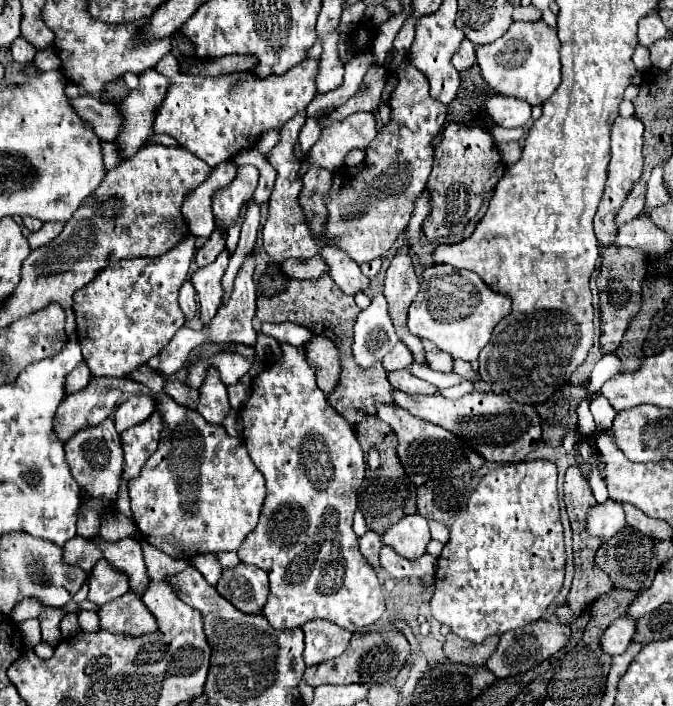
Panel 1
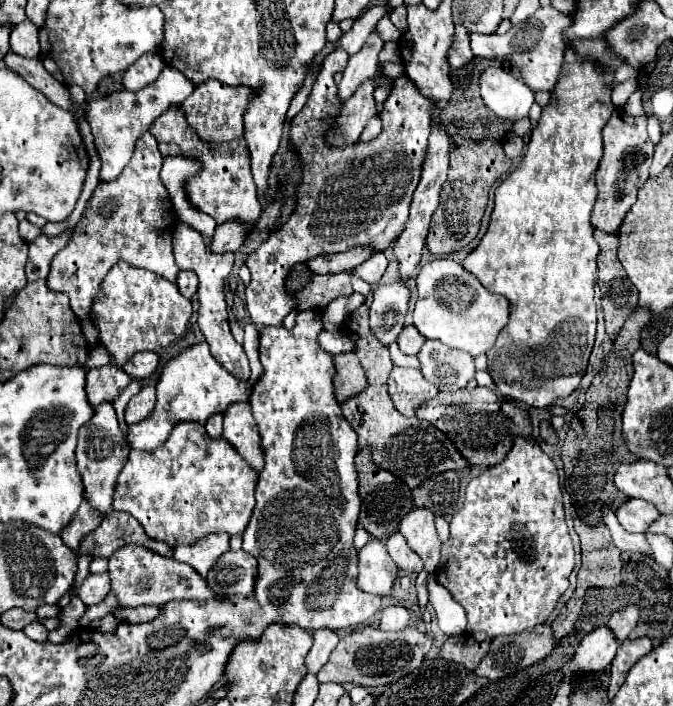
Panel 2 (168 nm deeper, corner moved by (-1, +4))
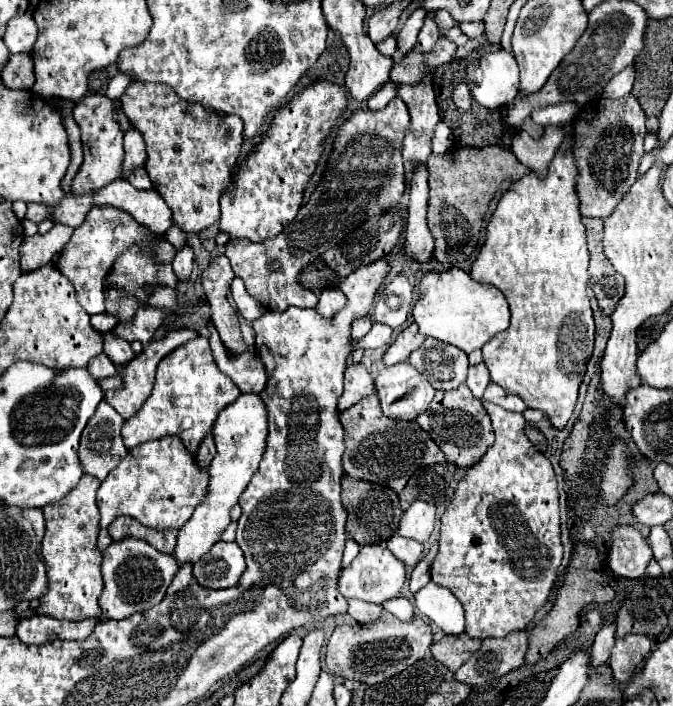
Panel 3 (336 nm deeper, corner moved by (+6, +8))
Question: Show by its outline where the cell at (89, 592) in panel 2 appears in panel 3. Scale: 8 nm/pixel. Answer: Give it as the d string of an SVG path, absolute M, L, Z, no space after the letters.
M84 475L74 491L60 499L60 503L52 503L44 507L46 519L46 535L42 539L42 555L46 561L48 573L48 593L40 599L42 605L38 607L40 615L56 617L56 619L72 619L80 621L86 617L102 617L98 607L98 597L102 593L102 573L100 563L102 555L96 549L98 537L98 521L100 511L96 505L96 491L100 481L90 475Z

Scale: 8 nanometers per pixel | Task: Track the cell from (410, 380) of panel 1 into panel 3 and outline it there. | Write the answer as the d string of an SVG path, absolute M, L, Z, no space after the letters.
M406 361L382 369L374 383L382 411L392 419L416 419L434 399L428 379Z

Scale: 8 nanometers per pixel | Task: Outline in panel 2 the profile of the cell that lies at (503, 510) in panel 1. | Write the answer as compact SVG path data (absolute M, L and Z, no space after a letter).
M517 437L513 439L513 447L509 451L509 455L489 467L485 473L477 475L475 479L471 479L471 483L467 485L467 495L465 495L465 505L459 513L455 513L455 517L451 519L451 537L445 543L445 549L441 545L441 563L437 569L437 581L443 583L453 595L455 599L465 607L467 611L467 633L471 633L477 641L485 641L485 639L495 639L499 635L515 635L515 633L523 633L527 629L533 629L535 625L541 625L547 621L547 617L553 613L559 597L565 593L565 589L569 587L569 575L573 571L573 541L569 537L567 531L567 523L565 523L565 515L563 515L563 501L561 501L561 487L559 487L559 475L557 475L557 467L555 463L541 451L539 443L535 439L527 439L527 437Z

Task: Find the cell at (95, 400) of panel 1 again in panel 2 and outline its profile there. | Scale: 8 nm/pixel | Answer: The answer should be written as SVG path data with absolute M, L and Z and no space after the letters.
M107 365L87 371L87 395L93 407L97 407L103 401L113 403L127 385L129 385L129 375L125 375L123 369L117 365Z

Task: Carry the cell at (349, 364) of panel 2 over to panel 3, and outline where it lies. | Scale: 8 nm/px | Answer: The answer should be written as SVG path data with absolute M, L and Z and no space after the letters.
M350 361L346 365L346 375L344 375L344 393L338 401L338 409L344 411L358 403L362 397L370 395L374 391L374 381L372 375L366 371L362 363Z

